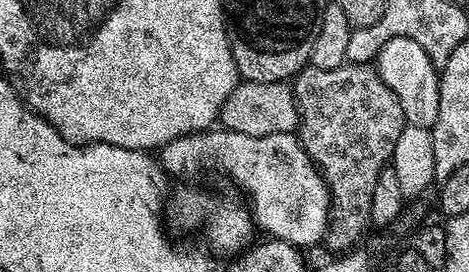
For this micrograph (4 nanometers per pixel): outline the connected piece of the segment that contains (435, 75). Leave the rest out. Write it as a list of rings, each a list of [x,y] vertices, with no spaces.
[[[397,36],[386,43],[376,57],[376,71],[388,90],[394,92],[403,107],[407,125],[415,124],[421,128],[433,128],[436,114],[440,106],[438,93],[439,69],[434,68],[435,61],[431,53],[420,42],[412,42],[412,38]]]

